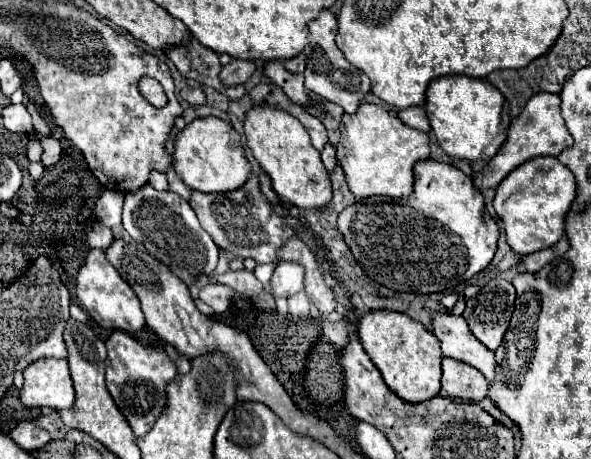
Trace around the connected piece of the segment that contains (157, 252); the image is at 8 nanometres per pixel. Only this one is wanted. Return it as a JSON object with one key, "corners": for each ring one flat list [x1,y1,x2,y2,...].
{"corners":[[145,184,143,188,125,194,123,228,139,246,143,246,155,260,163,262,165,266,181,266,191,276,211,276,217,266,219,248,199,226,199,220,189,202,171,190,159,192,151,184]]}

